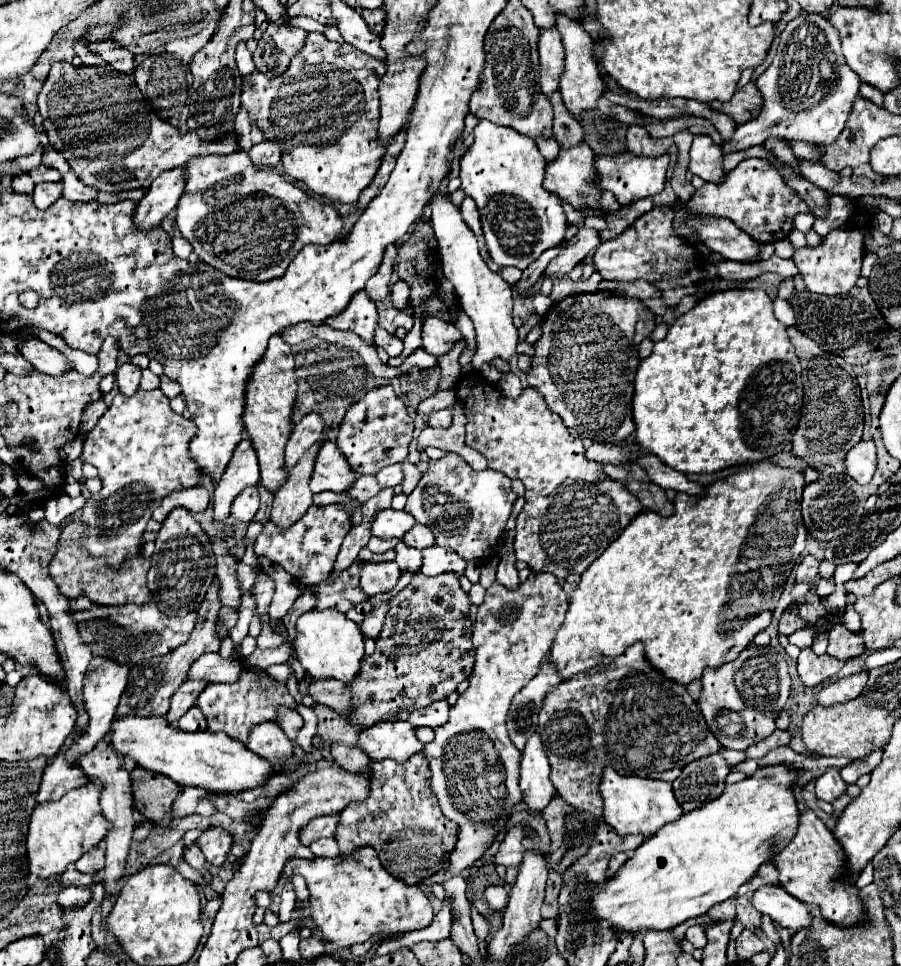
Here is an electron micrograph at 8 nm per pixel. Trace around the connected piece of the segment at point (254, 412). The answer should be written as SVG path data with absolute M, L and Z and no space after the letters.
M272 335L264 357L252 367L252 375L246 381L246 393L244 393L246 405L244 405L244 415L242 415L244 427L258 455L260 475L262 475L260 483L272 493L286 481L284 445L292 431L288 425L288 417L292 413L294 395L296 395L296 377L294 377L292 349L278 335Z

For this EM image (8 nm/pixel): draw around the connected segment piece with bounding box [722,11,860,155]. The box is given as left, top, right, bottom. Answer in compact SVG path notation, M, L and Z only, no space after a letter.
M802 11L786 23L776 57L770 67L756 79L764 97L758 119L738 125L732 139L722 143L724 155L764 143L768 137L786 137L806 143L832 143L850 113L852 101L858 97L860 77L848 69L842 57L838 33L822 15Z

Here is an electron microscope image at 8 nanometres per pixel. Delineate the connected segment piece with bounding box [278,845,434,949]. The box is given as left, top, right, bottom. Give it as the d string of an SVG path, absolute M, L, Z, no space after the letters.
M358 847L350 855L314 857L314 859L290 859L280 875L278 885L284 885L292 875L302 875L310 889L310 915L324 941L334 947L350 947L364 943L376 933L404 933L430 925L434 911L424 895L416 887L404 885L404 881L392 877L376 857L372 847Z

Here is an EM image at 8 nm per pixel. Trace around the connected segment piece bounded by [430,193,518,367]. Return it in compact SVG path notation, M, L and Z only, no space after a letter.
M434 193L430 199L430 207L432 207L432 227L438 237L438 255L442 263L442 273L454 285L460 307L476 327L478 347L472 357L472 367L488 363L494 357L502 357L508 361L516 353L518 345L518 329L512 323L510 285L498 273L488 269L488 265L478 253L476 235L472 233L472 229L468 229L468 225L464 225L458 207L450 203L448 195L442 197Z

